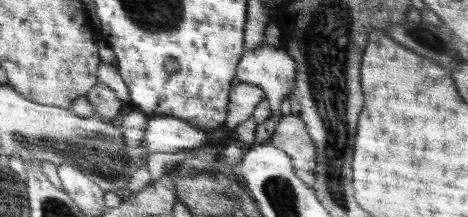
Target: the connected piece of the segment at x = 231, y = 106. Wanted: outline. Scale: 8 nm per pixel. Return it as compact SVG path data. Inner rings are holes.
M241 82L229 92L229 103L227 106L227 117L224 125L234 129L238 124L244 122L255 111L256 105L265 98L265 92L259 85Z

